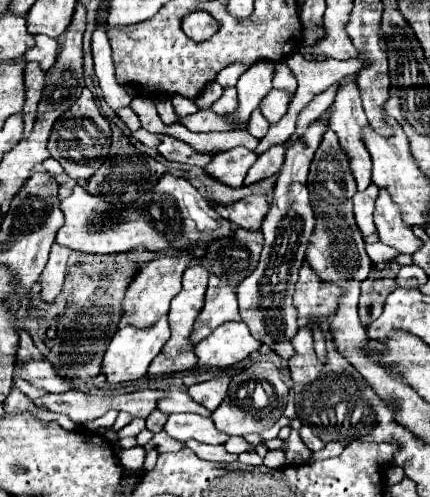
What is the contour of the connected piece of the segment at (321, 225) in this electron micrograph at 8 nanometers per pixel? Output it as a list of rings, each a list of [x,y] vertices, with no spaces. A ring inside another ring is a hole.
[[[332,129],[324,133],[324,139],[312,159],[308,189],[312,211],[316,215],[316,231],[312,235],[312,243],[306,255],[308,265],[312,267],[312,271],[316,271],[316,275],[322,281],[328,283],[366,279],[372,269],[372,261],[364,251],[364,239],[356,227],[350,201],[356,193],[356,181],[350,171],[350,159],[340,147],[340,141]]]

